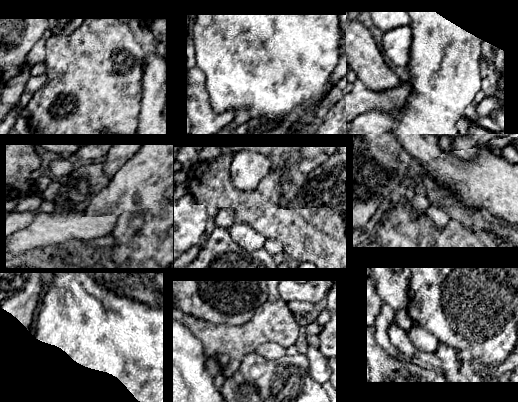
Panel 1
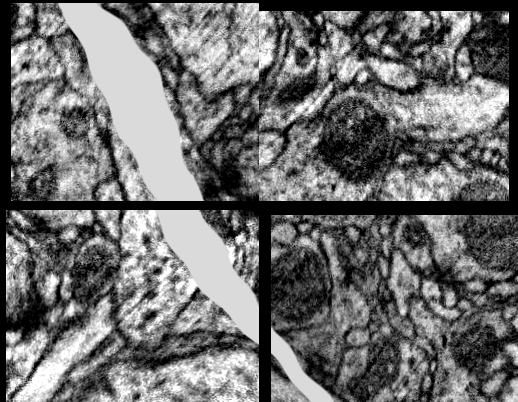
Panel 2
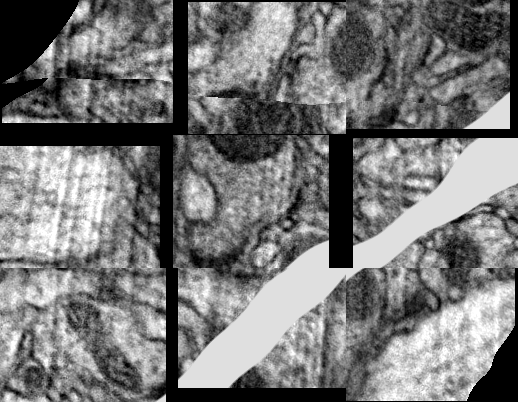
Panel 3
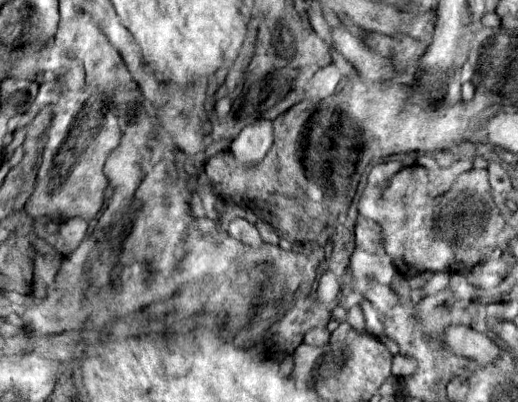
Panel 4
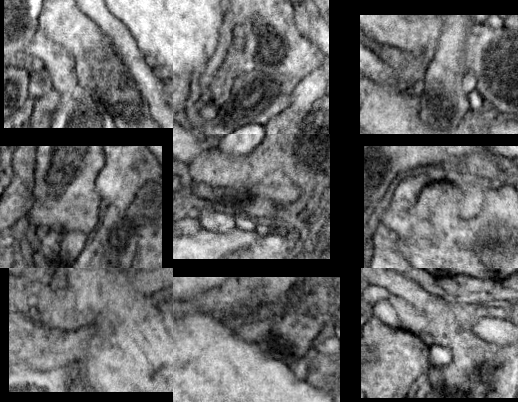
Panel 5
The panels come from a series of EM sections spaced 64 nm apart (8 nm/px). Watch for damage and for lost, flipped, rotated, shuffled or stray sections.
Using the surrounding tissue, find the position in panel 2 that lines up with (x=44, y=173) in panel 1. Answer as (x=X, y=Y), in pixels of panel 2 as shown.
(x=47, y=271)

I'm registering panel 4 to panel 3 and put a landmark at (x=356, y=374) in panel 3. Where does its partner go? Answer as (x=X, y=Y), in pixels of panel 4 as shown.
(x=196, y=337)

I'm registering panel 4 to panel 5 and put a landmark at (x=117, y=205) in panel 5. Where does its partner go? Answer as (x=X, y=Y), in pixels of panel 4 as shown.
(x=126, y=185)

